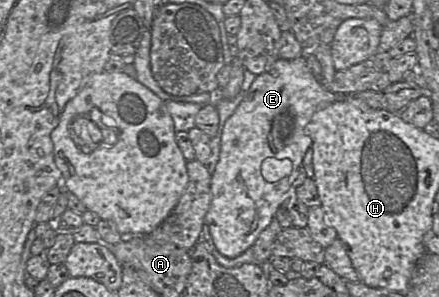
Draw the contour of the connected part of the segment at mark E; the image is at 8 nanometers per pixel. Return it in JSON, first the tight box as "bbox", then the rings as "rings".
{"bbox":[205,56,397,258],"rings":[[[305,56],[292,60],[278,58],[267,71],[256,75],[245,97],[223,126],[219,159],[211,174],[211,202],[205,223],[216,249],[222,255],[235,258],[254,245],[260,233],[275,218],[282,200],[291,194],[291,183],[298,174],[306,151],[312,146],[312,139],[305,128],[313,114],[322,106],[345,97],[356,97],[374,109],[397,113],[383,92],[370,89],[355,94],[335,94],[323,88],[309,70]]]}

